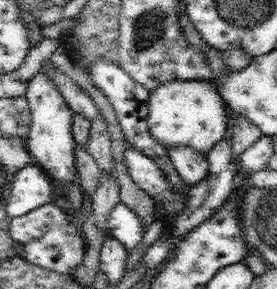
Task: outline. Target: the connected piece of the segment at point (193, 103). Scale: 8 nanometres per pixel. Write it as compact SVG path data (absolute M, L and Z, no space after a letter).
M173 80L149 93L148 127L150 134L165 147L188 146L208 154L225 136L231 121L226 104L214 80Z

